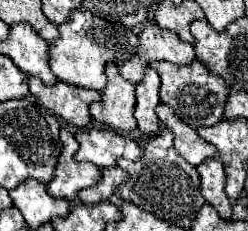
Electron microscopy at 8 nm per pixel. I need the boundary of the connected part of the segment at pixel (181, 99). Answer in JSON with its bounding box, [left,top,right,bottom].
[150,60,230,126]

